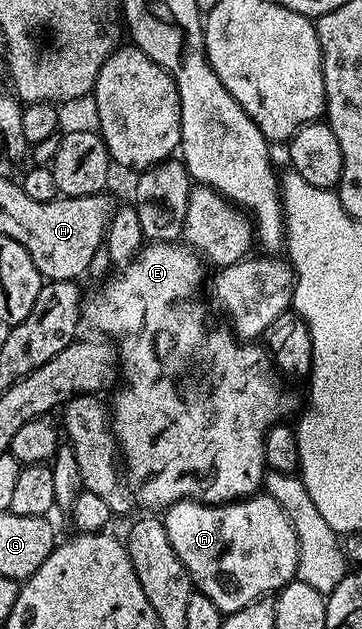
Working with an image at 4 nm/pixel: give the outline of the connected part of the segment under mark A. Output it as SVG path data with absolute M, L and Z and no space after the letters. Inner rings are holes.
M254 494L232 502L200 504L197 500L200 499L186 498L172 505L163 516L165 528L182 566L195 581L196 587L204 592L222 594L228 613L247 606L261 596L276 593L296 577L300 542L291 520L275 498L266 494Z

